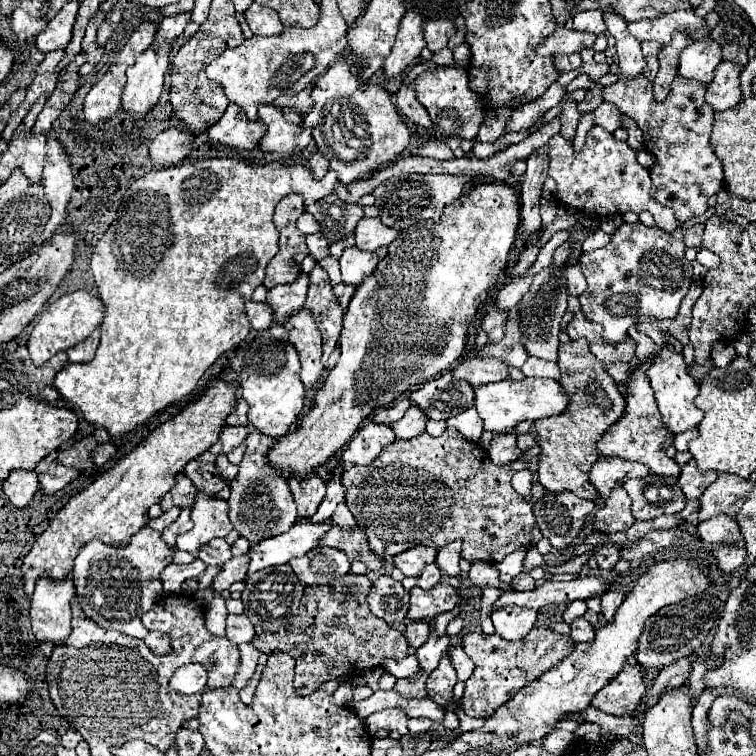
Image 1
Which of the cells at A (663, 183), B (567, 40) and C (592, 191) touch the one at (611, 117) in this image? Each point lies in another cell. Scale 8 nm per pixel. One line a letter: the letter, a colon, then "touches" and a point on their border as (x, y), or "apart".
A: touches (614, 105)
B: apart
C: touches (604, 128)

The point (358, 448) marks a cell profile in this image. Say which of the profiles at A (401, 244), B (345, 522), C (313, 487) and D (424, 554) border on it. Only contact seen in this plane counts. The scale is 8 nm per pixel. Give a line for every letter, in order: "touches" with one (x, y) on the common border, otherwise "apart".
A: touches (349, 438)
B: apart
C: apart
D: apart

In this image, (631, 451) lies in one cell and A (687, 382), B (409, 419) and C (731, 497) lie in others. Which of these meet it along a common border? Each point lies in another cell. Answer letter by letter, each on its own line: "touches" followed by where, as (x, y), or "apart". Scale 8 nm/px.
A: touches (654, 398)
B: apart
C: apart

